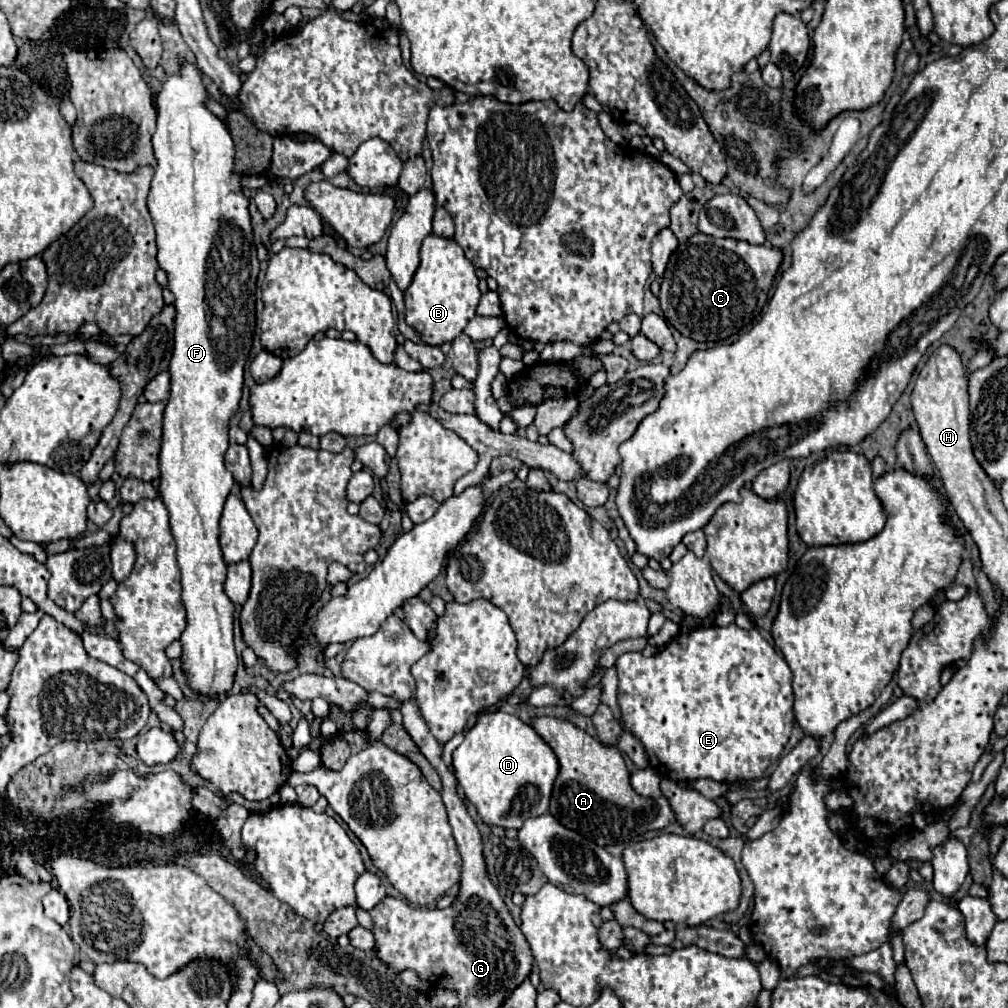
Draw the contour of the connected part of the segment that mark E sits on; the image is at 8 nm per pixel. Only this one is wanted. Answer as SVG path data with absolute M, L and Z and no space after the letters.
M729 624L727 628L719 628L719 626L697 628L697 630L675 636L661 652L657 652L653 656L643 656L641 652L621 654L615 662L615 668L617 668L617 676L619 676L617 704L621 708L621 726L623 726L623 730L631 732L635 738L639 738L643 742L649 764L653 770L657 770L657 774L661 774L661 778L669 778L675 782L693 782L699 778L709 778L715 782L755 780L755 778L761 778L765 774L765 770L779 758L785 744L789 742L789 736L793 730L793 712L791 712L791 706L793 706L793 690L791 690L793 674L791 674L785 658L781 654L777 654L777 650L755 628L743 630L737 624Z

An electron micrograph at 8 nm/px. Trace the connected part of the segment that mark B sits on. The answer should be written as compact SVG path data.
M429 234L421 246L421 264L413 276L413 284L405 290L405 322L423 338L427 344L441 346L453 342L467 322L475 316L481 292L475 266L465 258L463 248L437 234Z

